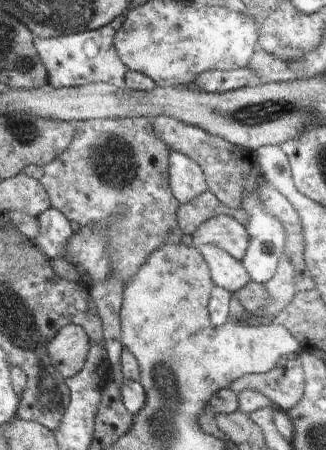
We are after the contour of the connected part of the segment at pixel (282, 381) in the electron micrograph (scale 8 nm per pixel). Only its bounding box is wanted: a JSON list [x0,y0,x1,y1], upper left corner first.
[229,354,304,411]

